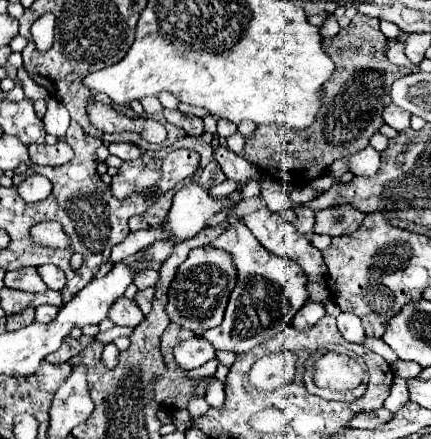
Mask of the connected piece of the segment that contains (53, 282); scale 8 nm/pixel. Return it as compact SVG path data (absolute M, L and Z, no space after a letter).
M43 264L43 266L37 266L37 272L49 290L61 290L65 286L65 274L57 266Z

